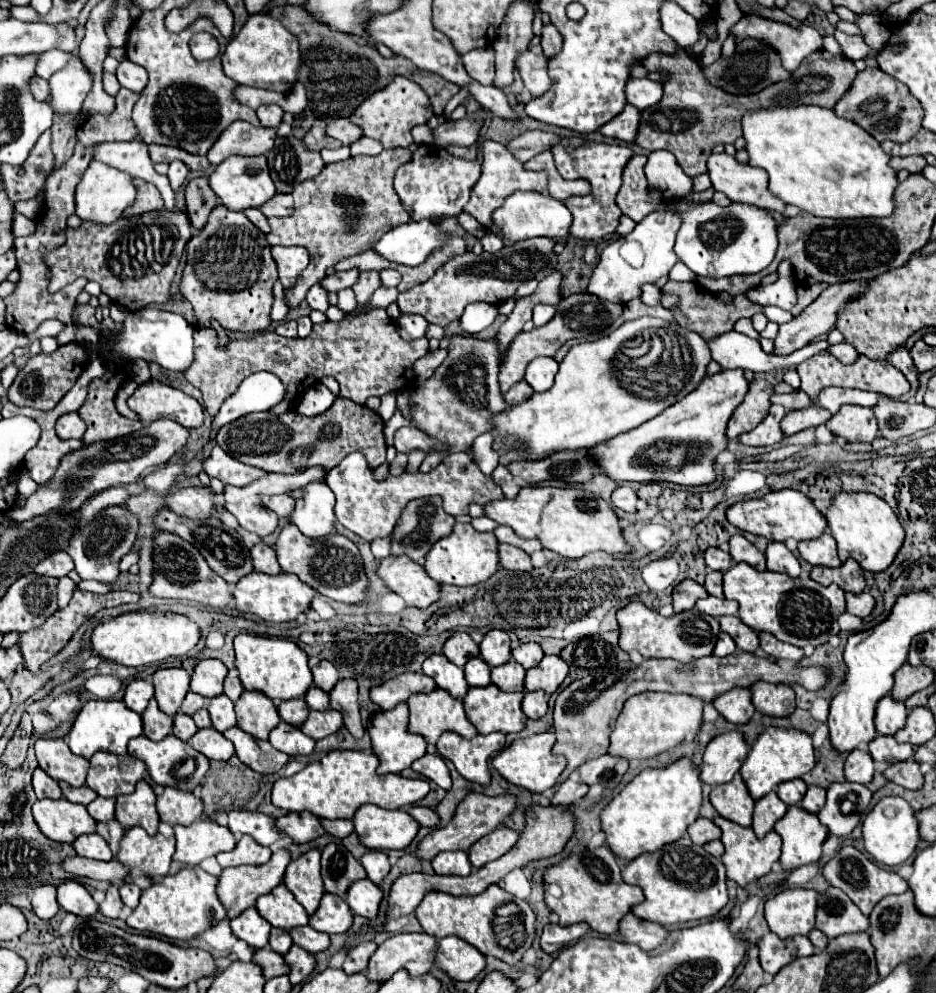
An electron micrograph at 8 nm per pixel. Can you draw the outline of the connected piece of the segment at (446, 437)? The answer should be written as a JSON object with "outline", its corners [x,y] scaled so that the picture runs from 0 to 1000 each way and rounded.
{"outline":[[[490,336],[482,340],[475,365],[463,375],[460,381],[441,391],[437,401],[441,427],[450,435],[458,437],[458,441],[475,449],[475,457],[467,457],[467,453],[463,453],[463,457],[458,457],[452,463],[450,467],[452,475],[463,473],[480,457],[499,453],[512,437],[522,435],[527,431],[522,421],[542,411],[531,385],[533,363],[535,363],[535,352],[531,340],[512,342],[507,338]]]}

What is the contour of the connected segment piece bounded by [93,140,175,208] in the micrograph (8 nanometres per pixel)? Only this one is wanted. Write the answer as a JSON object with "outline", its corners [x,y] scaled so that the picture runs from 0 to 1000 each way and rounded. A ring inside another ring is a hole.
{"outline":[[[151,141],[108,143],[108,147],[99,147],[99,159],[121,169],[134,171],[142,179],[153,179],[157,183],[163,183],[170,189],[176,207],[187,209],[187,195],[183,191],[181,181],[177,176],[166,173],[155,143]]]}

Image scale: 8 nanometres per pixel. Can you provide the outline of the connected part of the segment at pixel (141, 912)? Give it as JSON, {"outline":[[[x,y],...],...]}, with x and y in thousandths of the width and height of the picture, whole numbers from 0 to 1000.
{"outline":[[[200,872],[189,880],[166,886],[157,896],[153,896],[149,912],[140,918],[140,922],[134,928],[149,939],[202,947],[240,924],[240,914],[230,900],[230,892],[232,882],[219,878],[215,872]]]}

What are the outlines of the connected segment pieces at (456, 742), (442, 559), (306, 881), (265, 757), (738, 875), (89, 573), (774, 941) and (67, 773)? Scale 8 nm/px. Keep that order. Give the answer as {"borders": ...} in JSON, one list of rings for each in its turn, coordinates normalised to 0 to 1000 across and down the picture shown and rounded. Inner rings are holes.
{"borders":[[[[475,737],[467,745],[467,755],[471,761],[480,763],[488,777],[497,781],[503,788],[510,790],[522,790],[525,777],[522,777],[522,763],[540,753],[540,739],[537,737],[525,737],[522,741],[510,739],[507,743],[493,743],[493,739]]],[[[486,528],[484,536],[471,544],[467,544],[458,558],[454,560],[456,578],[469,588],[486,588],[486,590],[505,590],[518,586],[522,580],[531,576],[531,542],[527,536],[510,536],[503,528]]],[[[332,854],[319,864],[311,866],[302,884],[302,890],[313,898],[317,908],[324,910],[324,914],[330,920],[339,916],[343,902],[347,898],[341,878],[341,866],[343,866],[343,858],[339,854]]],[[[249,731],[238,737],[240,743],[245,743],[251,751],[251,759],[262,767],[266,773],[279,777],[279,779],[292,779],[304,771],[309,761],[304,757],[294,755],[287,745],[270,743],[268,739],[260,737],[257,733]]],[[[768,820],[762,824],[762,828],[772,836],[770,848],[775,850],[775,860],[772,860],[770,866],[777,874],[777,884],[785,886],[790,892],[798,892],[800,888],[824,878],[826,868],[830,868],[832,862],[834,862],[834,842],[830,838],[824,836],[817,844],[809,844],[802,832],[794,834],[785,828],[779,828],[777,824],[770,824]]],[[[129,510],[112,512],[99,526],[95,526],[87,538],[80,538],[72,556],[80,566],[80,576],[87,584],[104,584],[121,588],[127,582],[127,566],[142,552],[146,540],[146,522]]],[[[826,939],[815,943],[809,955],[811,955],[811,967],[815,977],[824,981],[830,981],[839,971],[843,971],[851,963],[871,961],[871,953],[864,949],[862,943],[847,943],[837,947]]],[[[40,743],[37,759],[42,773],[46,773],[59,785],[69,785],[76,792],[91,790],[95,765],[78,759],[67,743]]]]}

